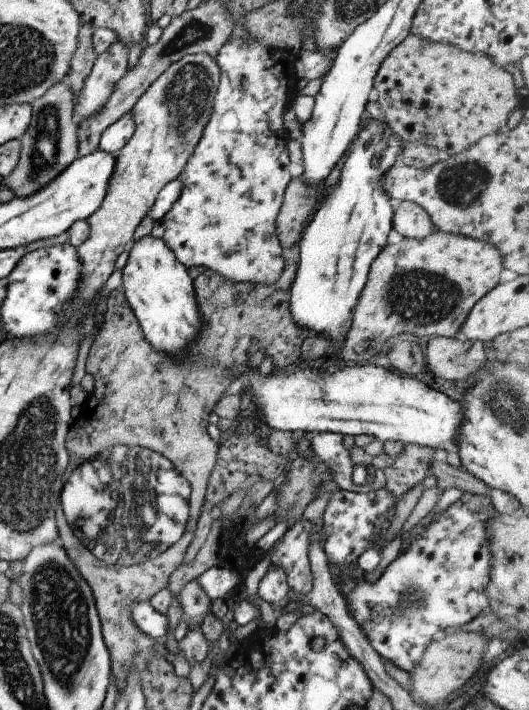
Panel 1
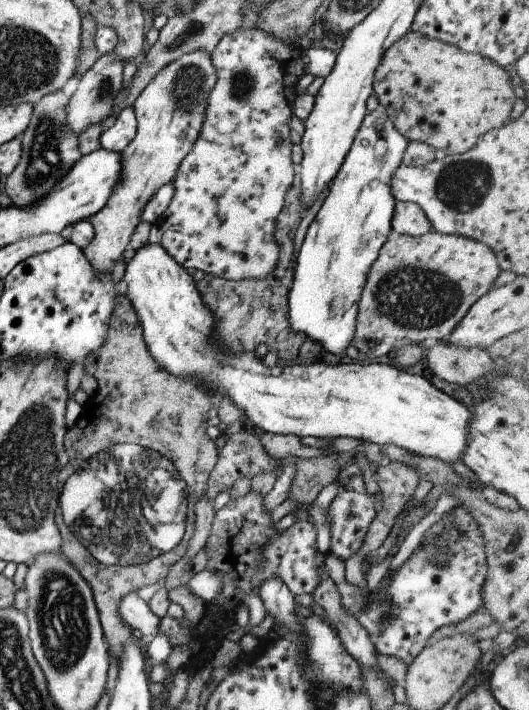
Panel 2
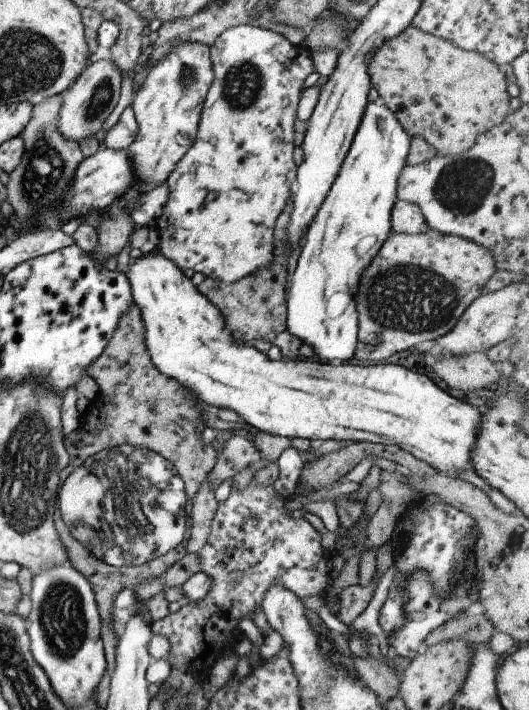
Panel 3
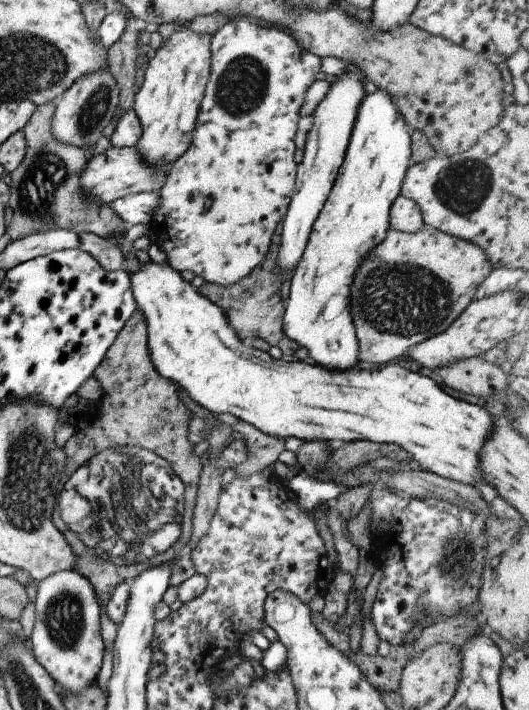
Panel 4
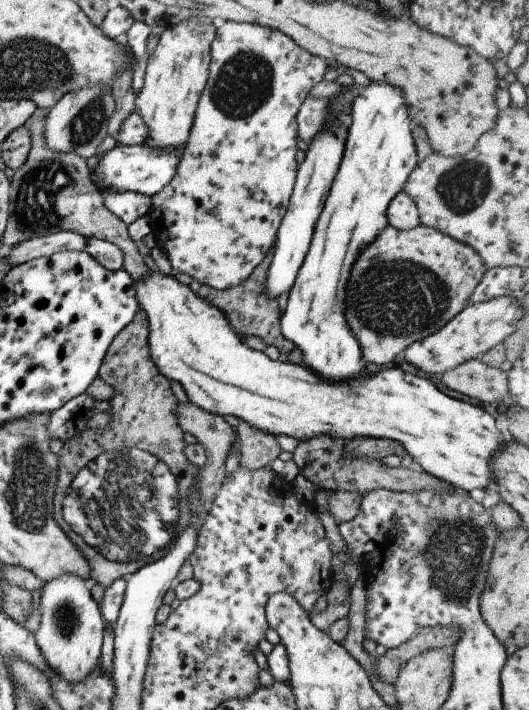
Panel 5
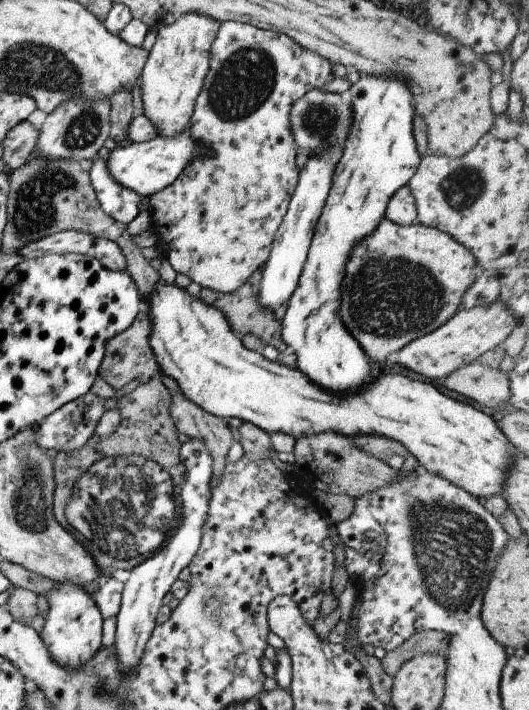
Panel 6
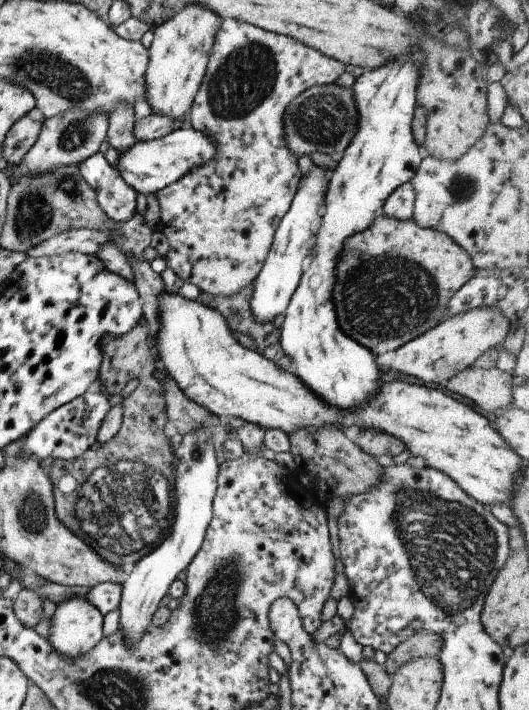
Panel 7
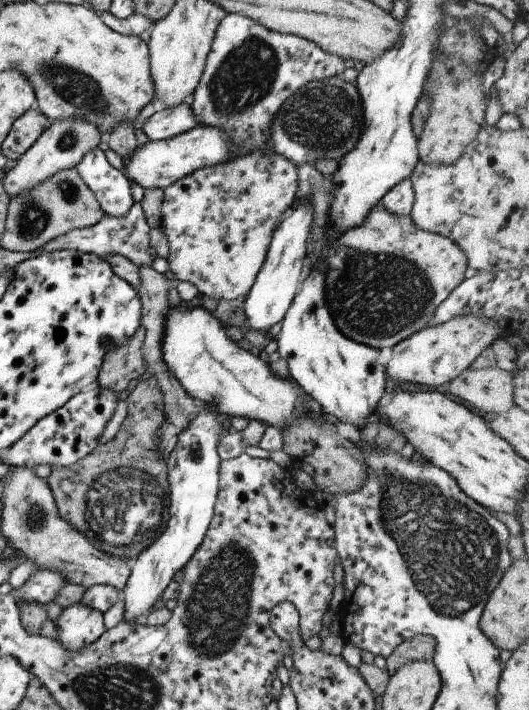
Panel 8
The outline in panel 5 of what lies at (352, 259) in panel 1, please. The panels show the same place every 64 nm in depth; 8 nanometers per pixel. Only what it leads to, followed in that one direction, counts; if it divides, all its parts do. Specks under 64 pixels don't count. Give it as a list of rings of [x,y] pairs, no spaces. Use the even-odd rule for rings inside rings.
[[[372,82],[368,86],[352,85],[352,114],[348,123],[346,150],[334,177],[324,208],[311,238],[306,258],[298,270],[294,286],[290,288],[286,309],[281,316],[281,332],[302,352],[304,366],[328,382],[348,382],[365,372],[362,349],[346,322],[346,284],[358,254],[370,246],[378,234],[389,225],[386,211],[396,194],[402,191],[418,159],[413,139],[414,123],[408,114],[400,87]]]

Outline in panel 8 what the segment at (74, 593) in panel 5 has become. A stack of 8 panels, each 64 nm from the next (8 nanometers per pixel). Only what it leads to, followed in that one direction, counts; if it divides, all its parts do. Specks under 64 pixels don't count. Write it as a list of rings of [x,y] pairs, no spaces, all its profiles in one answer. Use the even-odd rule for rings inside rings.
[[[84,602],[63,608],[56,626],[56,640],[72,652],[94,644],[106,632],[103,614]]]

